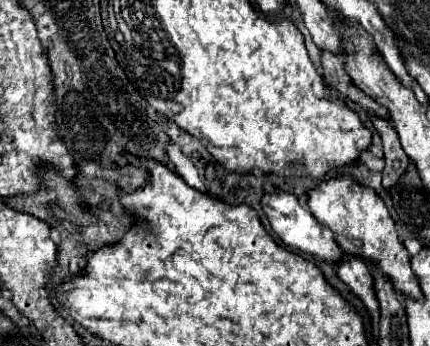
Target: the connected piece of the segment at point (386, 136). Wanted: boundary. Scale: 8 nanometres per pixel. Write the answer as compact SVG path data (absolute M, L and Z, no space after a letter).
M373 119L373 127L379 131L383 139L383 151L385 151L385 171L383 171L383 189L391 191L391 187L397 185L399 177L407 171L409 157L403 151L399 137L389 121L385 119Z

